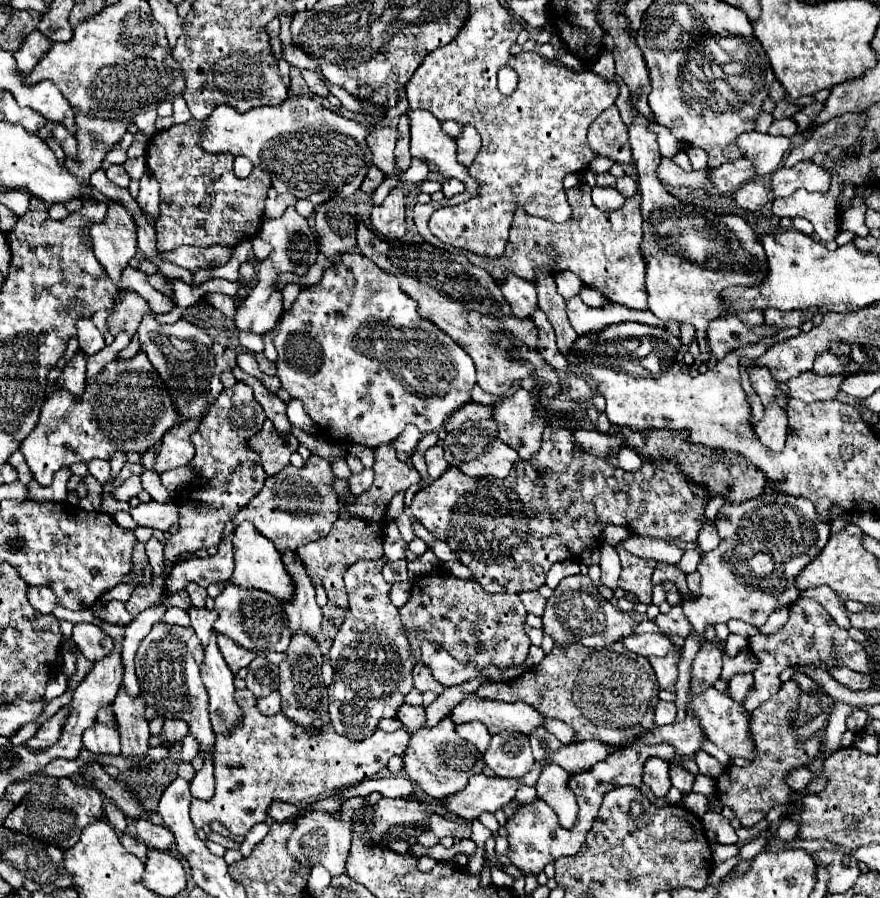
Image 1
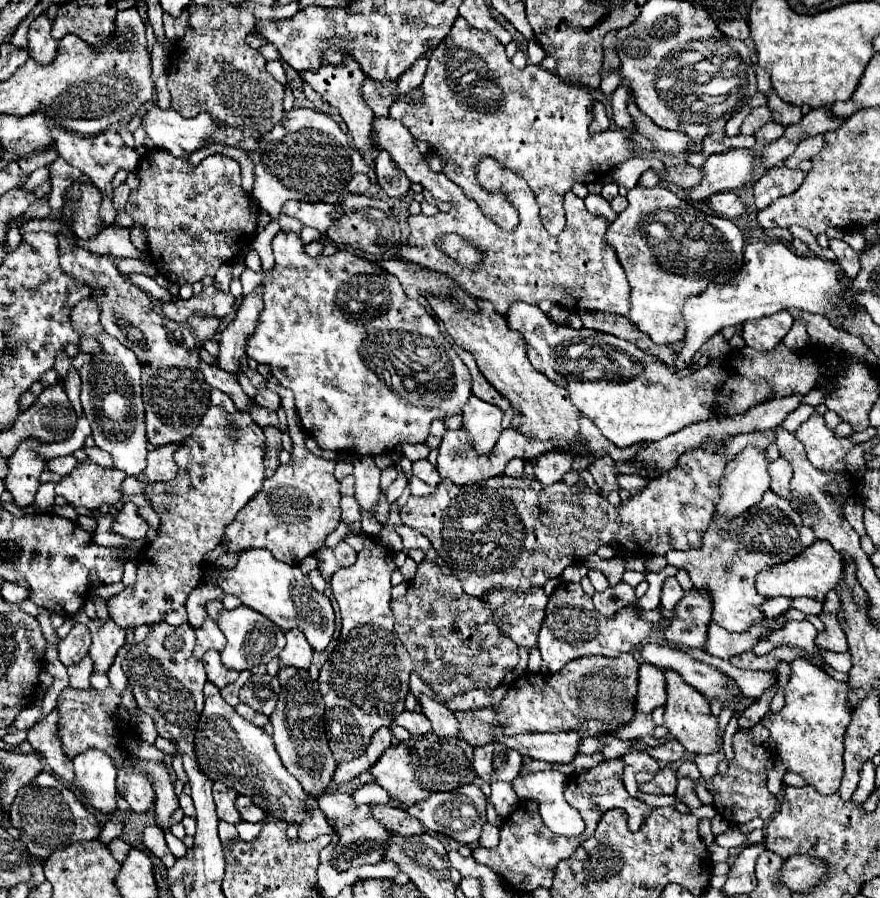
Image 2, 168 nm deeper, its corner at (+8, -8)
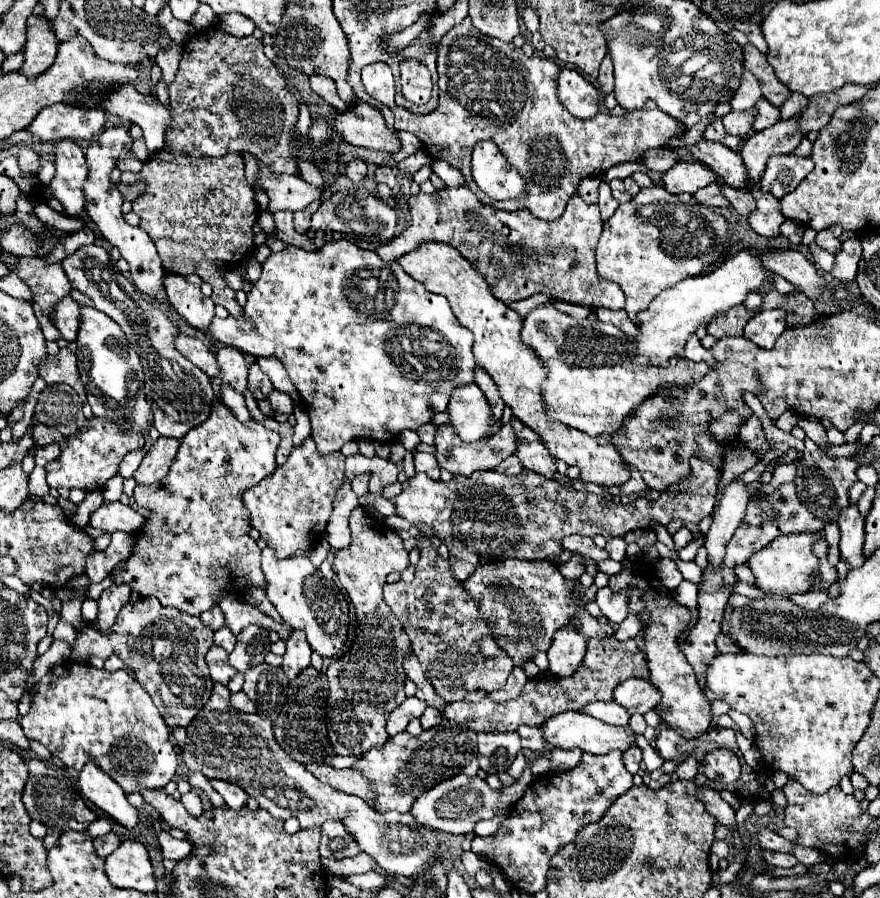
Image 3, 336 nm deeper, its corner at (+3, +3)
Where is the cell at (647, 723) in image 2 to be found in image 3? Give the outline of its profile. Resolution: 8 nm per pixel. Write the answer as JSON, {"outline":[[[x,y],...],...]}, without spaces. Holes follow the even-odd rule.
{"outline":[[[615,701],[587,703],[583,707],[583,713],[591,715],[603,723],[609,723],[609,725],[627,725],[629,723],[629,713],[625,709],[621,709],[619,705],[615,705]]]}

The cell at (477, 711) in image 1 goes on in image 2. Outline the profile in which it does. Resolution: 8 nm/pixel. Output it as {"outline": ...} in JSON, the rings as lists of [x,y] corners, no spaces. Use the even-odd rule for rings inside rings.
{"outline":[[[502,724],[492,726],[492,736],[496,742],[518,750],[522,756],[534,760],[544,760],[550,764],[566,764],[578,754],[578,742],[582,740],[574,732],[548,732],[548,734],[516,734],[506,736]]]}

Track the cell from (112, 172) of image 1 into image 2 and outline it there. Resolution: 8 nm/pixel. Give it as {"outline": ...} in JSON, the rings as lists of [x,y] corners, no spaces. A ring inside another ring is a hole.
{"outline":[[[104,194],[104,202],[102,202],[102,208],[100,208],[100,214],[102,214],[102,220],[106,224],[112,224],[114,218],[116,218],[116,208],[114,208],[112,200],[106,194]]]}

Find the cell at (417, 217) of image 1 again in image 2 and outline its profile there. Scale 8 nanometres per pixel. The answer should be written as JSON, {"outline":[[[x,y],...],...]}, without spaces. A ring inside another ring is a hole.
{"outline":[[[378,118],[374,122],[374,132],[376,132],[376,144],[390,152],[396,166],[404,170],[412,182],[422,184],[422,188],[428,190],[434,198],[452,202],[452,210],[446,214],[438,212],[436,218],[422,213],[408,217],[412,232],[408,244],[398,252],[400,258],[454,276],[454,280],[458,280],[458,284],[474,298],[492,302],[498,314],[506,314],[506,308],[514,300],[526,300],[528,304],[538,304],[540,300],[548,298],[554,304],[568,308],[570,312],[594,310],[594,312],[630,316],[630,284],[626,280],[622,264],[618,262],[618,256],[614,254],[614,248],[604,242],[610,222],[600,216],[588,214],[584,200],[578,198],[574,192],[566,192],[564,196],[563,205],[566,214],[564,232],[560,236],[550,236],[539,219],[539,207],[528,184],[514,172],[502,168],[496,160],[492,158],[480,160],[480,164],[476,166],[478,182],[486,190],[502,190],[520,214],[517,228],[512,232],[504,232],[498,226],[494,226],[490,220],[482,218],[482,212],[478,212],[474,200],[466,198],[458,184],[454,184],[448,176],[430,170],[426,156],[418,150],[414,136],[410,136],[408,128],[400,120]],[[446,232],[458,232],[460,236],[466,236],[466,240],[478,244],[482,252],[486,252],[486,260],[482,262],[482,268],[476,268],[472,272],[468,268],[462,268],[458,262],[450,260],[446,254],[442,254],[436,248],[434,240],[436,236]]]}

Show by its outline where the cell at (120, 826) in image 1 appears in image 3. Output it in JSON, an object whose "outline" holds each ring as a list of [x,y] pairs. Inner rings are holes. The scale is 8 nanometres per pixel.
{"outline":[[[97,819],[97,821],[93,821],[93,823],[85,829],[85,833],[91,835],[91,837],[107,835],[109,831],[111,831],[111,823],[109,823],[109,819]]]}

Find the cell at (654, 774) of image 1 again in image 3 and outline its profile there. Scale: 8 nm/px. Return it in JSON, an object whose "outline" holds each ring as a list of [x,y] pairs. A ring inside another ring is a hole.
{"outline":[[[631,745],[625,753],[623,753],[623,763],[627,767],[627,771],[631,775],[635,775],[639,771],[639,763],[641,763],[641,749],[637,745]]]}

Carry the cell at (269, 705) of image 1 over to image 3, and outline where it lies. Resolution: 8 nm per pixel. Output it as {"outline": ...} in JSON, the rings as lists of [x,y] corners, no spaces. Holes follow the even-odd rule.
{"outline":[[[231,693],[231,705],[237,709],[237,711],[243,711],[243,713],[255,713],[255,703],[243,693]]]}

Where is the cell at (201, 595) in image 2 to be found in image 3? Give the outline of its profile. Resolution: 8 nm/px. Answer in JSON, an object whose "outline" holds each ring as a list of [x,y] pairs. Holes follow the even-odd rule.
{"outline":[[[215,605],[215,609],[209,609],[209,611],[205,611],[203,615],[201,615],[201,621],[207,625],[207,627],[211,627],[213,631],[217,631],[217,629],[221,629],[223,625],[225,625],[225,619],[223,619],[223,613],[221,613],[221,609]]]}

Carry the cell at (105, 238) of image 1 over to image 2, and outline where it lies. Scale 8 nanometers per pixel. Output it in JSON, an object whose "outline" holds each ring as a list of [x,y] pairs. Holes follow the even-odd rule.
{"outline":[[[82,184],[82,200],[78,206],[78,220],[74,220],[74,234],[82,240],[96,238],[104,228],[108,228],[100,218],[102,194],[92,184]]]}

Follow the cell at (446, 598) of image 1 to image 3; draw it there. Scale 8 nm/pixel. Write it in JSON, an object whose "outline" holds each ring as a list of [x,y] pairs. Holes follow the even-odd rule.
{"outline":[[[419,535],[419,547],[421,559],[417,563],[415,579],[411,583],[397,581],[393,585],[385,585],[383,595],[409,635],[411,647],[425,669],[425,677],[447,703],[459,701],[465,693],[475,689],[501,689],[513,669],[511,657],[495,645],[491,629],[487,629],[477,605],[471,597],[467,597],[463,583],[451,577],[449,563],[431,547],[425,535]]]}

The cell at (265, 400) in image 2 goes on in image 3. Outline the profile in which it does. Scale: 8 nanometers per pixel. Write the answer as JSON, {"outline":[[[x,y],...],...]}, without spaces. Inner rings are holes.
{"outline":[[[273,391],[271,397],[271,407],[277,411],[277,413],[285,413],[285,415],[291,415],[293,413],[293,401],[287,393],[281,393],[281,391]]]}

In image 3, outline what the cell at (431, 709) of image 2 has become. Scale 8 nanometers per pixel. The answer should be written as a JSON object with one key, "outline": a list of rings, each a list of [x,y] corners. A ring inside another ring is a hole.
{"outline":[[[411,653],[411,655],[407,655],[405,657],[405,673],[407,673],[407,677],[423,691],[423,695],[425,695],[425,701],[431,705],[431,707],[435,707],[435,709],[439,709],[439,711],[443,711],[445,709],[445,701],[439,701],[439,697],[435,697],[435,691],[431,689],[431,683],[427,681],[427,677],[423,675],[423,667],[421,667],[421,663],[419,663],[419,659],[415,657],[415,653]]]}

